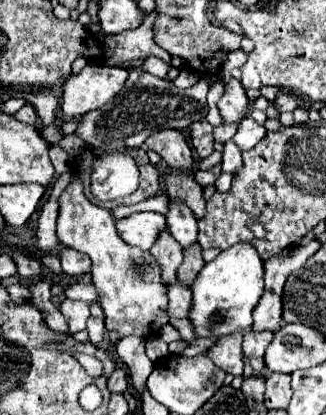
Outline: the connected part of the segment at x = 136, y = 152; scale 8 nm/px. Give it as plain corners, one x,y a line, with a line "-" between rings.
142,148
130,149
128,153
134,157
134,161
136,161
136,165
140,169
140,185
132,193
132,197
116,199
114,201
116,205
134,205
134,203
140,203
140,201
156,195
156,191
158,191
158,169
154,165
150,165
146,151

